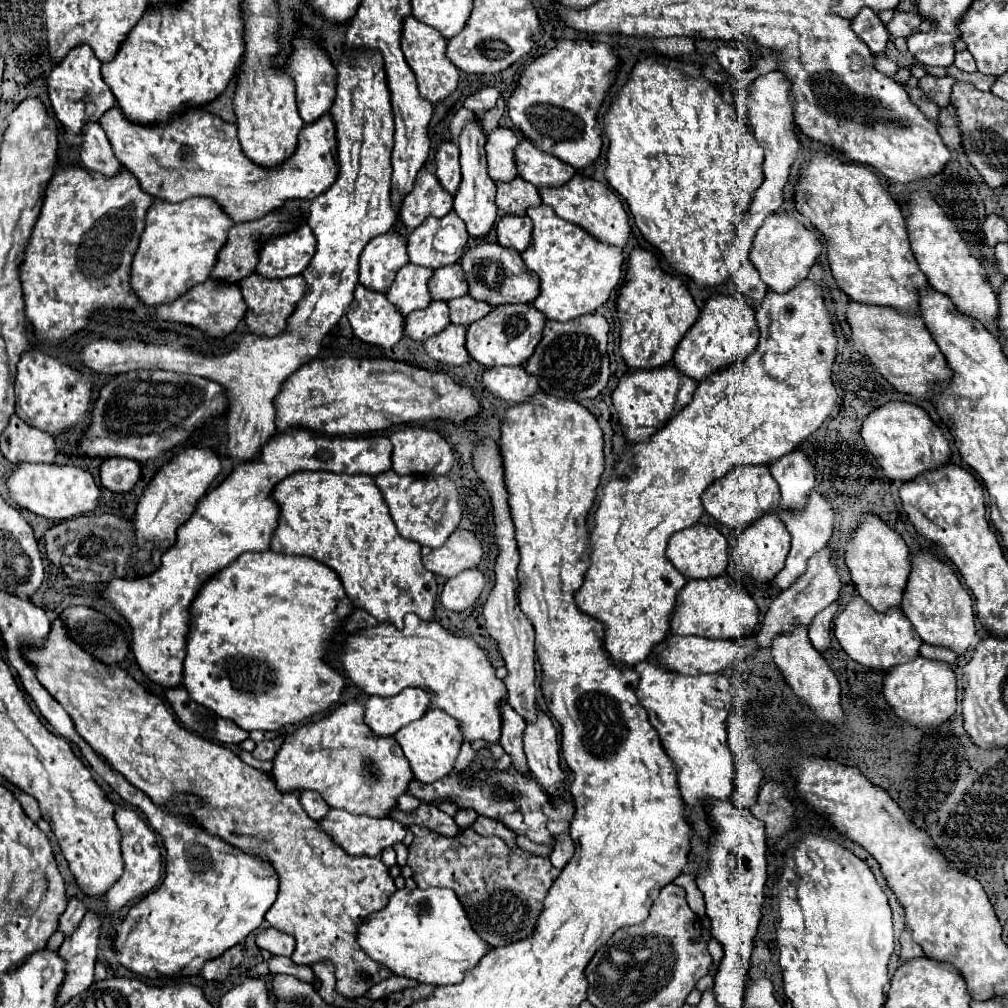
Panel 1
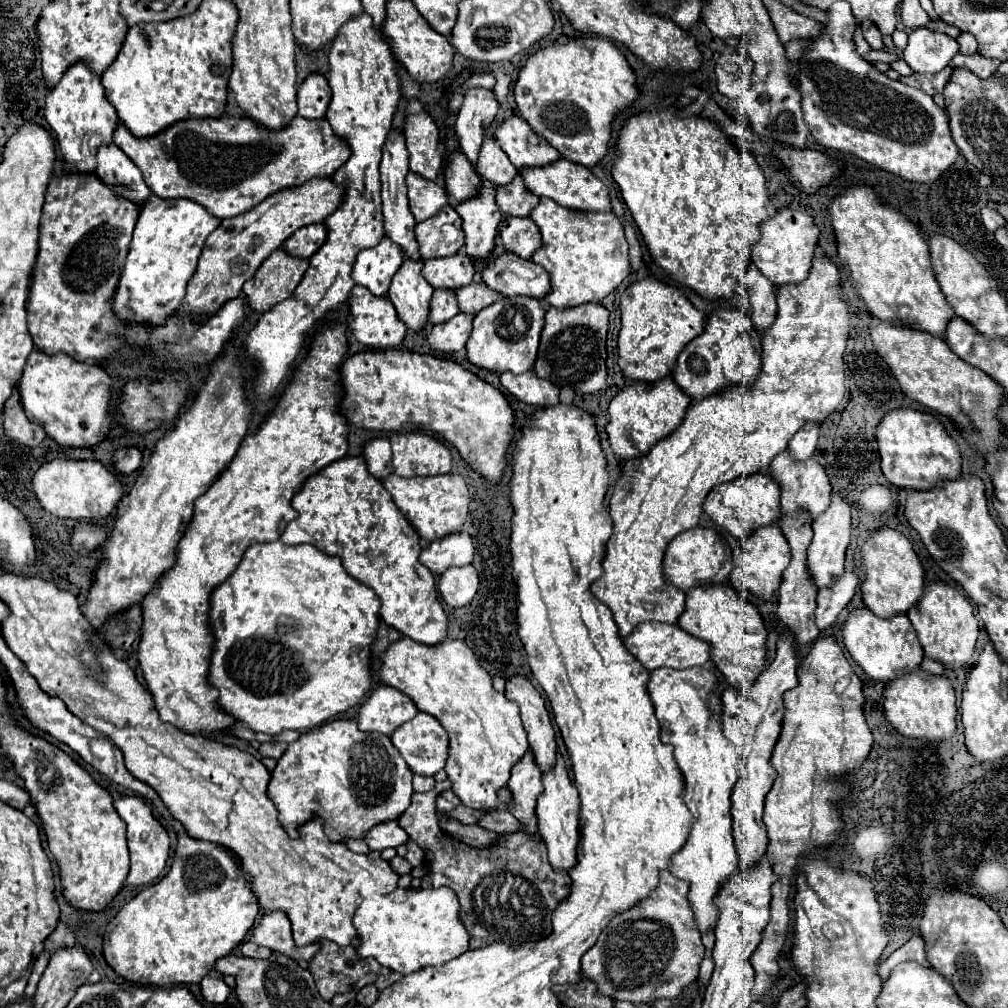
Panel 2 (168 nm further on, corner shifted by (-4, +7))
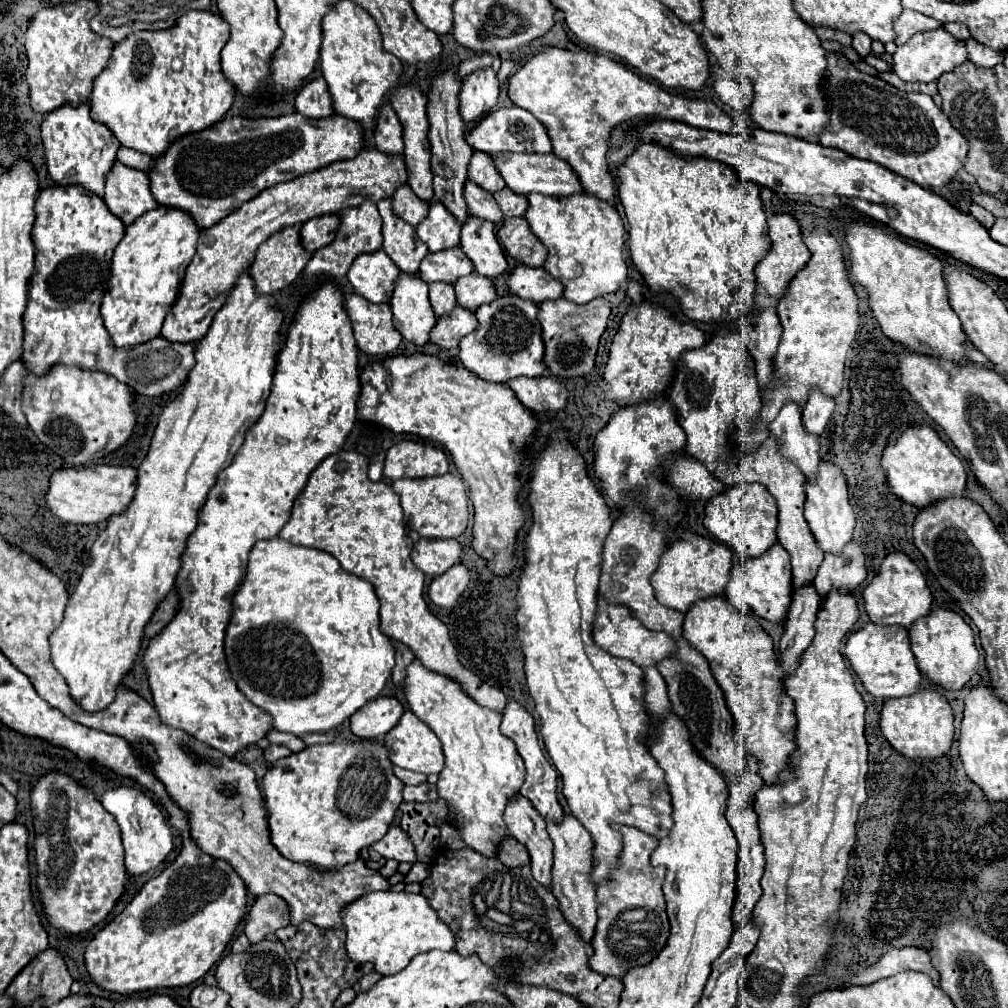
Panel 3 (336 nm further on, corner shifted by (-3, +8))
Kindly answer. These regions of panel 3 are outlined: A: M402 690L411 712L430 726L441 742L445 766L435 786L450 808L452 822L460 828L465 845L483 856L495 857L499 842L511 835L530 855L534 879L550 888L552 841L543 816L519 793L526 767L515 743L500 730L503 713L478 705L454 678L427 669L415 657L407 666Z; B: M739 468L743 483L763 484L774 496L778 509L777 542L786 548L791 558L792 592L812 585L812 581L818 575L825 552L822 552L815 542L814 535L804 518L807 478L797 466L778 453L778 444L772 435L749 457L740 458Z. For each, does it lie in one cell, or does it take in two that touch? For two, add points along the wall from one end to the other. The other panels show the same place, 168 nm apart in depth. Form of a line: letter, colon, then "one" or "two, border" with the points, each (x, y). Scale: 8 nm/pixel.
A: two, border (518, 793), (506, 803), (502, 815), (509, 834)
B: one

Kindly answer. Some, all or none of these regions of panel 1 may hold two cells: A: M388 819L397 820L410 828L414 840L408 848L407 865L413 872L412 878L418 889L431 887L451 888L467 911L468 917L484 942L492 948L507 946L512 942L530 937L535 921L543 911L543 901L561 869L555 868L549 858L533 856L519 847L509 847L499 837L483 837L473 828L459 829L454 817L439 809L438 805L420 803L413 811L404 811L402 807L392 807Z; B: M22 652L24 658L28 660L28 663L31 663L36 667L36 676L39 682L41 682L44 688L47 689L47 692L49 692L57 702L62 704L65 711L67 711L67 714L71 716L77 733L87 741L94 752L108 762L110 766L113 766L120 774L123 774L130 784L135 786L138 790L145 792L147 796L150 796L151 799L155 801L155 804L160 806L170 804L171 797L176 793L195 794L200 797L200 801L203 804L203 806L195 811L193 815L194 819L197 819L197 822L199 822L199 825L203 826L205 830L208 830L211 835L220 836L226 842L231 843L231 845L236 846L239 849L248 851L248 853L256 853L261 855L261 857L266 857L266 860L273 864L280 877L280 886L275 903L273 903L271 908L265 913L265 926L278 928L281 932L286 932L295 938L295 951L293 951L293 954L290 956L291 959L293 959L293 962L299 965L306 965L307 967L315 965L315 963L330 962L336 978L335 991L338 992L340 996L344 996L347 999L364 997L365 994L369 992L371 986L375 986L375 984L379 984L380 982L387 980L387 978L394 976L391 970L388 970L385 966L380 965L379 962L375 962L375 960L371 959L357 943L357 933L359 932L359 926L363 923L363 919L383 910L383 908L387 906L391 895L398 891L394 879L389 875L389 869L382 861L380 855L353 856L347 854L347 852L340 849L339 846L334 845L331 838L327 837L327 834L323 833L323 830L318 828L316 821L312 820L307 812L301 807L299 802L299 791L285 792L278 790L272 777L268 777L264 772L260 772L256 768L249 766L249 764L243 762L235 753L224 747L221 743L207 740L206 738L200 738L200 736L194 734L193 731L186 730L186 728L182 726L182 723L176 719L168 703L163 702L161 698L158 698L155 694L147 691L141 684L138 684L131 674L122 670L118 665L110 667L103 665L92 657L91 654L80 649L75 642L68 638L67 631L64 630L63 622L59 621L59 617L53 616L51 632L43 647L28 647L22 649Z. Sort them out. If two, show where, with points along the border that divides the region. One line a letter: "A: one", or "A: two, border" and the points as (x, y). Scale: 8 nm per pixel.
A: two, border (408, 827), (418, 824), (443, 835), (455, 835), (460, 829)
B: one

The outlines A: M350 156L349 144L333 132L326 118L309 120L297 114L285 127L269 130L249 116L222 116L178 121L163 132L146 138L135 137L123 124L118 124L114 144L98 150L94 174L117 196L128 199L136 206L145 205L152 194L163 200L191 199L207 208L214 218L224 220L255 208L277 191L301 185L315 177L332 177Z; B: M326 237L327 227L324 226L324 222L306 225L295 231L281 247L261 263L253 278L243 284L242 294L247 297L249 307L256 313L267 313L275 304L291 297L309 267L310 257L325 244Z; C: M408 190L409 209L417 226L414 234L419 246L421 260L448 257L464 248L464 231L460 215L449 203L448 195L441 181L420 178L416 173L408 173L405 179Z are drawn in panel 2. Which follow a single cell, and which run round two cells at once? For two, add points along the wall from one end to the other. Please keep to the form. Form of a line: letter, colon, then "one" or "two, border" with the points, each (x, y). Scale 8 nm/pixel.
A: two, border (113, 144), (138, 168), (146, 186), (152, 193)
B: two, border (282, 245), (291, 254), (308, 259)
C: two, border (448, 203), (432, 216), (417, 223)

